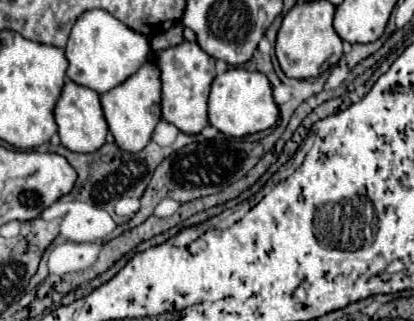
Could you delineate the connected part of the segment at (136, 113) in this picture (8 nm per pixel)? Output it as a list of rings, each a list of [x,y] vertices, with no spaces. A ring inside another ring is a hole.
[[[143,64],[135,74],[125,82],[101,94],[101,108],[109,132],[115,138],[115,144],[125,152],[139,152],[151,140],[151,134],[161,120],[161,82],[159,70],[153,64]]]

